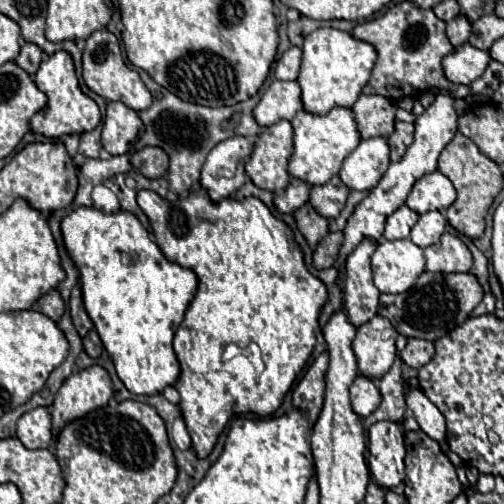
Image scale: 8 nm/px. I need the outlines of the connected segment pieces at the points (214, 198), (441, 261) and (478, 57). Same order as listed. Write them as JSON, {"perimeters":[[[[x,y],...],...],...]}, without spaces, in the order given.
{"perimeters":[[[[243,136],[219,142],[207,156],[201,168],[201,188],[213,204],[231,198],[245,184],[245,162],[251,156],[253,144]]],[[[445,232],[441,240],[423,250],[429,272],[469,272],[473,258],[463,240]]],[[[463,44],[459,48],[453,48],[443,58],[443,72],[451,84],[469,86],[483,74],[489,60],[491,60],[489,52],[473,48],[471,44]]]]}

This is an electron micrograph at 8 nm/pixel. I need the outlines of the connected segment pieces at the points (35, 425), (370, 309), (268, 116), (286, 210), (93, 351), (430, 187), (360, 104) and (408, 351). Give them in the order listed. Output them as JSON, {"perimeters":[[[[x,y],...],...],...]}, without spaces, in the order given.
{"perimeters":[[[[35,408],[17,422],[17,438],[25,448],[51,448],[51,414],[47,408]]],[[[359,244],[355,252],[347,258],[345,264],[345,308],[353,326],[367,324],[379,306],[379,290],[371,280],[371,252],[375,252],[377,244]]],[[[275,80],[255,106],[253,118],[259,126],[271,126],[279,120],[291,120],[301,108],[299,84]]],[[[291,178],[289,186],[275,196],[275,208],[279,214],[291,214],[293,210],[301,208],[309,200],[309,186],[303,180]]],[[[91,330],[85,338],[83,338],[83,346],[85,346],[85,352],[91,356],[91,358],[97,358],[101,352],[103,352],[103,344],[97,336],[95,330]]],[[[435,170],[433,174],[427,174],[415,182],[405,204],[417,214],[425,214],[429,210],[449,208],[455,196],[457,194],[451,180]]],[[[361,94],[351,110],[361,138],[387,138],[393,132],[397,110],[397,104],[393,100],[387,100],[383,96]]],[[[409,338],[407,346],[399,352],[399,356],[409,368],[417,368],[419,370],[423,364],[427,364],[431,360],[433,352],[435,352],[433,342],[423,340],[423,338]]]]}

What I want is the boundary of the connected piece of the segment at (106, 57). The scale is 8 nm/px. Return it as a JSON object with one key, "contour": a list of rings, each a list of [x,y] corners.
{"contour":[[[107,30],[93,32],[85,40],[81,74],[83,74],[83,82],[87,84],[87,88],[93,90],[95,94],[99,94],[105,100],[119,100],[119,102],[127,104],[129,108],[133,108],[135,112],[147,110],[151,106],[151,94],[145,88],[145,84],[141,82],[141,76],[135,70],[129,70],[125,66],[125,60],[123,60],[123,54],[121,54],[121,46],[119,46],[117,38],[111,32],[107,32]]]}

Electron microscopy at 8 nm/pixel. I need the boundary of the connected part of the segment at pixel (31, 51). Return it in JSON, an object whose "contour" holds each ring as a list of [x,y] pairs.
{"contour":[[[25,44],[25,46],[21,48],[21,52],[19,52],[15,64],[17,64],[19,68],[23,68],[23,70],[33,78],[33,76],[37,74],[37,70],[39,70],[41,60],[43,60],[41,48],[35,46],[35,44]]]}

